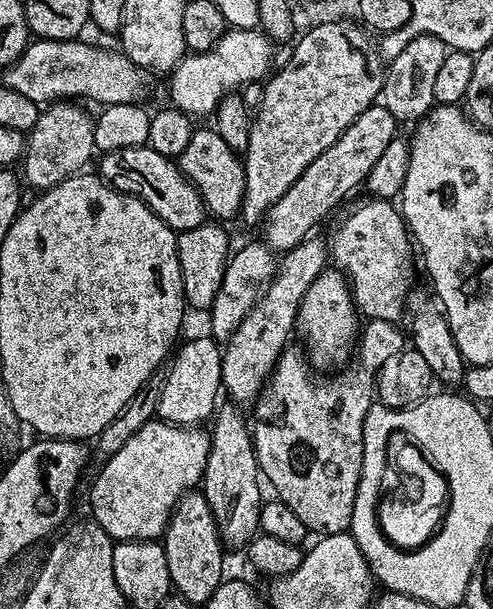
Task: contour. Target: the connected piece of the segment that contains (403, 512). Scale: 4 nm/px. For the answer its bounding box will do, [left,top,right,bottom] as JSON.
[379,443,448,549]

